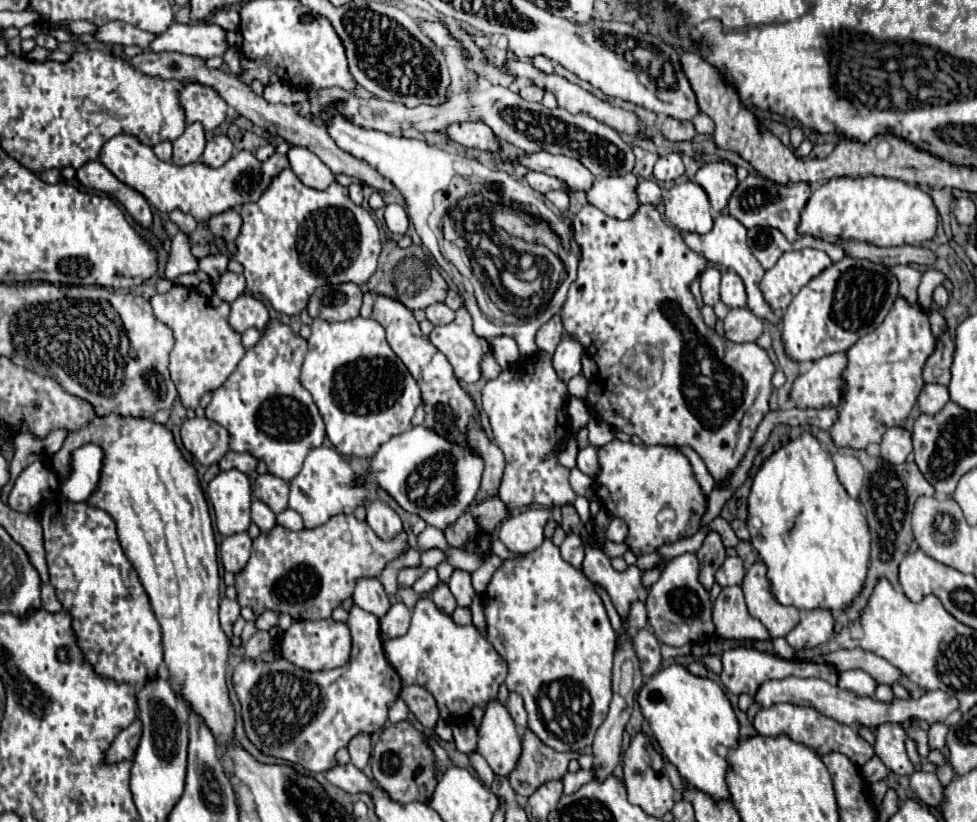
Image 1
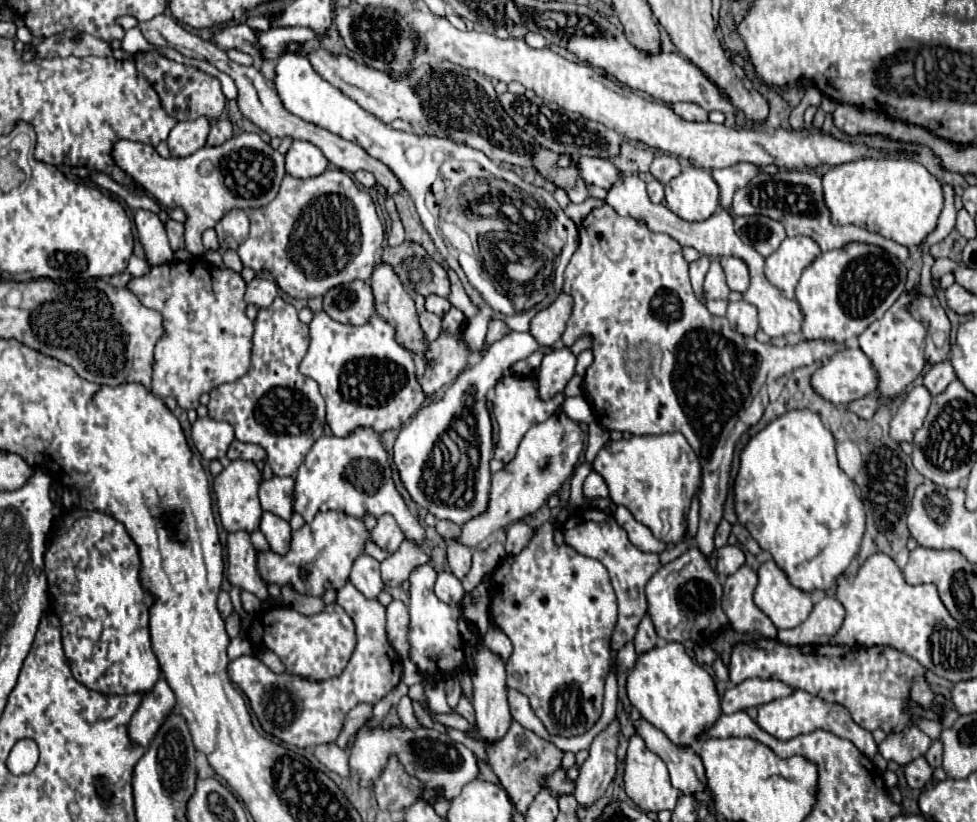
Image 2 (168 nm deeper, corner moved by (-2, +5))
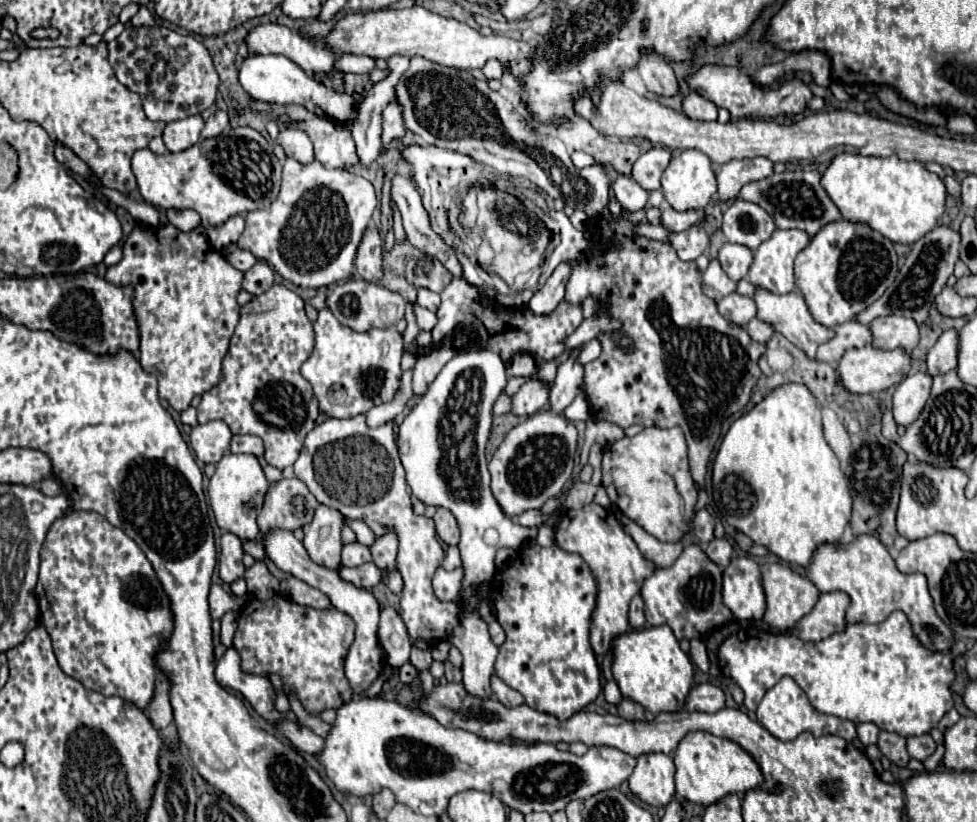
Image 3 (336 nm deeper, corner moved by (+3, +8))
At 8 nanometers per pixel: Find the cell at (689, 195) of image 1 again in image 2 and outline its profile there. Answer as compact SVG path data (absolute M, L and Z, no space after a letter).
M688 167L666 185L666 203L686 221L706 221L718 209L718 185L708 171Z

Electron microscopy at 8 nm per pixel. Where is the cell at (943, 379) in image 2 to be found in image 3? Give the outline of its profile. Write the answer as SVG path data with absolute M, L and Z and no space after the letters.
M953 328L945 330L927 354L927 366L929 366L927 372L935 376L957 368L957 348L959 348L959 332Z

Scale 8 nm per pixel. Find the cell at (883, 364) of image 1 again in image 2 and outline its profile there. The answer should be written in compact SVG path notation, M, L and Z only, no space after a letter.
M906 291L900 295L900 299L886 311L886 315L878 321L874 321L860 337L860 349L870 359L876 375L878 375L878 395L884 399L898 399L906 391L910 383L922 373L926 361L924 361L924 339L926 339L926 325L910 315L906 311L906 303L910 303L912 293Z

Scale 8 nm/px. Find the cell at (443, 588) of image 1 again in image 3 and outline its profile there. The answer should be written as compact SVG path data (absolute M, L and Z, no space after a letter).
M439 566L433 578L435 598L439 598L441 602L461 602L461 580L463 580L461 568L447 572L443 566Z

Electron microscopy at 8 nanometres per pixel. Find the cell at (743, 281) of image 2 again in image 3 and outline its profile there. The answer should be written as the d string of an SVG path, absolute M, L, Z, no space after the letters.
M727 242L719 248L719 262L721 262L723 270L729 274L729 278L739 282L749 272L749 266L753 262L753 252L749 248L745 248L743 244Z

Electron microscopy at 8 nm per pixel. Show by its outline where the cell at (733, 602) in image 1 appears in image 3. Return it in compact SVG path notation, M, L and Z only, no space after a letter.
M735 556L723 570L723 602L739 620L761 620L765 614L765 592L761 570L749 556Z

